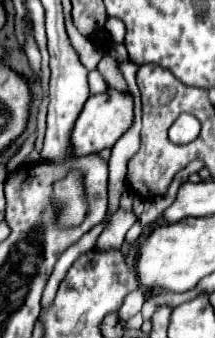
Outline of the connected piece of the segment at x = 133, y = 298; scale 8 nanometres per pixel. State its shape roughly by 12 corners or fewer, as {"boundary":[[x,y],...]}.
{"boundary":[[141,288],[123,300],[119,320],[127,322],[141,312],[145,294]]}

